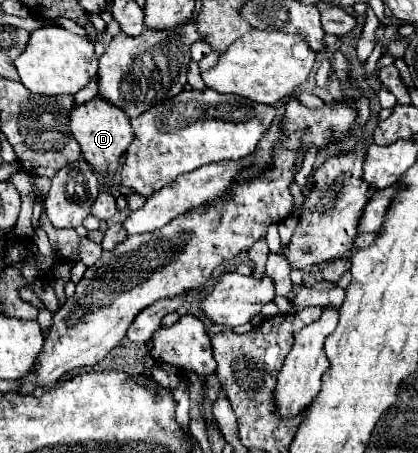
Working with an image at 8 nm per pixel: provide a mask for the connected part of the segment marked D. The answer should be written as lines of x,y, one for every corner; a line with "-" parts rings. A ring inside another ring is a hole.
95,96
87,104
75,104
71,110
71,132
75,140
81,144
83,158
101,174
107,176
107,186
115,184
115,174
121,156
133,142
133,130
129,124
129,116
115,108
115,104
107,104
101,96

